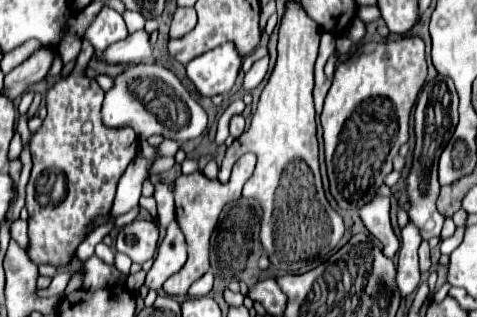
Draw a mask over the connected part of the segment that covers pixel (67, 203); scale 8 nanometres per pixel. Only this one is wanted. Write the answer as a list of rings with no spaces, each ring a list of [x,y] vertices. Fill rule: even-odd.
[[[82,40],[82,50],[78,54],[76,70],[56,82],[46,94],[48,116],[36,134],[30,140],[32,154],[32,174],[26,186],[26,208],[28,208],[28,256],[34,264],[52,264],[66,266],[72,262],[76,248],[92,232],[92,222],[96,216],[108,216],[116,192],[116,184],[124,174],[126,166],[138,154],[138,136],[132,128],[106,128],[100,122],[100,106],[104,100],[104,90],[94,78],[84,76],[84,68],[92,58],[94,48],[88,40]]]

